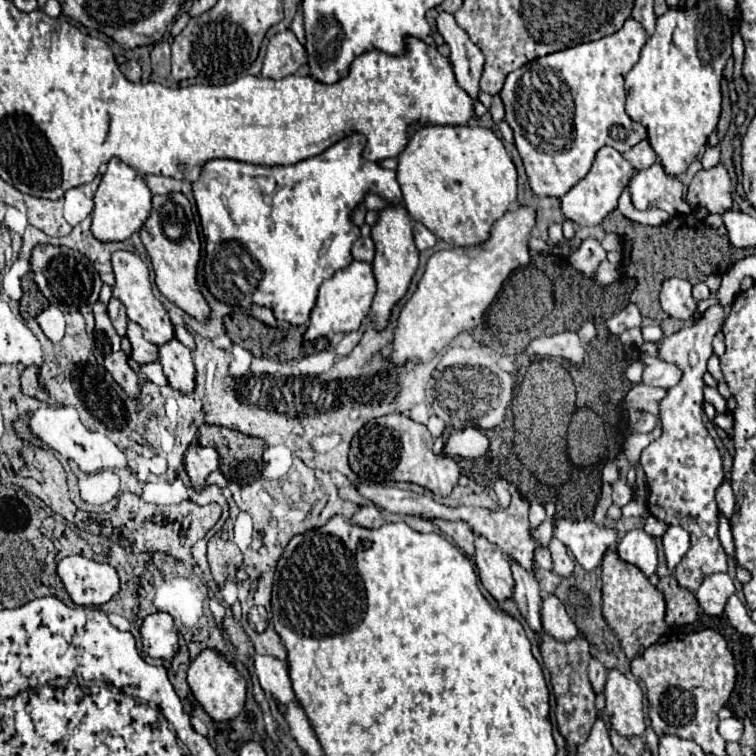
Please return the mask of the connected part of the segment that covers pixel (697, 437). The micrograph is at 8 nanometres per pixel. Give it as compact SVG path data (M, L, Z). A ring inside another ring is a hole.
M711 307L699 321L679 333L665 337L659 343L659 357L675 363L683 369L681 381L667 391L659 411L663 433L641 453L641 467L647 475L649 497L647 507L651 515L669 523L681 525L691 535L691 547L675 567L675 579L681 587L697 591L701 581L713 573L727 571L727 555L717 537L717 503L715 491L723 481L719 449L703 425L703 375L707 373L707 361L713 355L711 341L723 325L723 307Z

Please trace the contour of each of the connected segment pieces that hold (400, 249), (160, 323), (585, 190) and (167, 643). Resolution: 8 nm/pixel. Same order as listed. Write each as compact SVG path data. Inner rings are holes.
M401 205L387 207L379 213L379 221L371 231L371 237L375 241L375 259L373 259L373 273L377 279L377 293L371 303L371 321L377 331L383 331L389 325L391 311L393 307L405 297L411 279L417 271L419 265L419 251L415 249L413 243L413 233L411 233L411 219Z
M115 251L113 257L111 257L111 263L113 263L113 273L115 273L113 297L119 299L127 307L127 317L143 327L147 341L151 341L155 345L167 343L173 337L173 325L167 317L167 311L165 311L163 303L153 293L147 265L141 261L139 255L129 253L129 251Z
M601 147L587 177L581 179L569 193L565 193L565 197L561 197L563 215L581 227L599 225L611 211L617 209L617 199L627 189L633 173L635 169L619 151L615 151L613 147Z
M153 613L145 617L141 625L143 651L149 657L173 659L179 651L179 637L173 627L173 617L169 613Z

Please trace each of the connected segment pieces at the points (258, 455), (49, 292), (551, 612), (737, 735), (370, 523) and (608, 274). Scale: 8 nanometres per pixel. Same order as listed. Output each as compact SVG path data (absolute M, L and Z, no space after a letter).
M201 425L199 445L211 445L217 449L221 471L227 477L227 481L247 485L261 477L265 465L263 439L249 437L241 431L219 425Z
M37 245L31 255L31 271L39 291L47 297L51 305L57 305L63 313L75 313L85 305L95 305L101 293L101 277L95 271L93 263L75 249Z
M547 595L541 601L541 623L543 631L559 641L569 641L579 633L575 623L569 619L565 607L561 611L561 601L555 595Z
M731 717L731 719L723 719L719 723L719 733L725 741L739 741L743 735L743 721Z
M363 505L359 507L359 511L351 517L353 523L361 525L361 527L369 527L369 529L377 529L385 523L381 511L375 507L375 505Z
M606 259L599 265L597 273L593 279L595 279L599 285L609 285L609 283L617 281L619 277L621 277L619 265L613 265L613 263L610 263Z

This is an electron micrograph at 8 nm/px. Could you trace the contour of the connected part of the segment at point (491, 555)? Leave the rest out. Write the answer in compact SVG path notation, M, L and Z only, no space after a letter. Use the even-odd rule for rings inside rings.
M481 535L475 539L475 565L483 587L497 601L513 595L513 577L505 553L499 547L493 547L493 543Z

